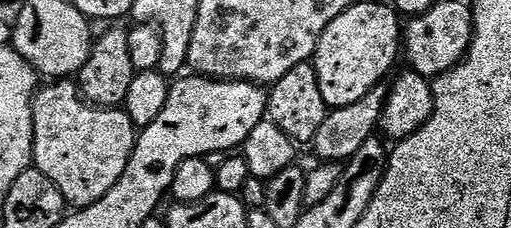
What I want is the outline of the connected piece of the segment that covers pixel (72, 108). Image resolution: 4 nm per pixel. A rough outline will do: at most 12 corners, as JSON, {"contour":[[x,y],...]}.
{"contour":[[72,80],[37,89],[35,169],[72,208],[126,172],[138,127]]}

